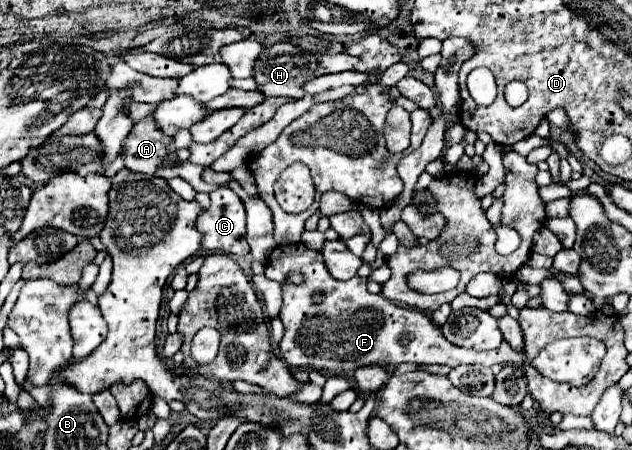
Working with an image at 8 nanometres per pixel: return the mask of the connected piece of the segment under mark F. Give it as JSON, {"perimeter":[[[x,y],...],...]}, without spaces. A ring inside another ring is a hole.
{"perimeter":[[[303,243],[275,247],[267,261],[265,277],[277,281],[283,289],[279,319],[285,325],[285,335],[279,343],[279,355],[293,369],[347,375],[367,365],[393,367],[399,363],[439,363],[455,367],[461,363],[479,363],[491,367],[495,363],[511,363],[521,367],[525,361],[525,355],[511,349],[505,341],[493,351],[471,351],[451,345],[443,337],[441,329],[421,311],[399,307],[383,295],[369,293],[365,277],[355,275],[349,281],[333,279],[323,263],[323,255]],[[291,273],[301,273],[303,283],[289,283],[287,277]],[[315,293],[321,293],[321,303],[313,301]]]}

